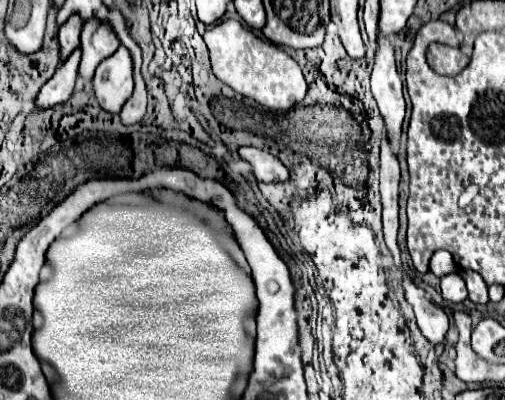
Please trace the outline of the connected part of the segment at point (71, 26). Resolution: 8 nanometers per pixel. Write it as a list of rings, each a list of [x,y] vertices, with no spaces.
[[[70,17],[58,31],[58,45],[60,45],[60,61],[64,63],[68,55],[80,47],[80,29],[82,21],[80,17]]]

